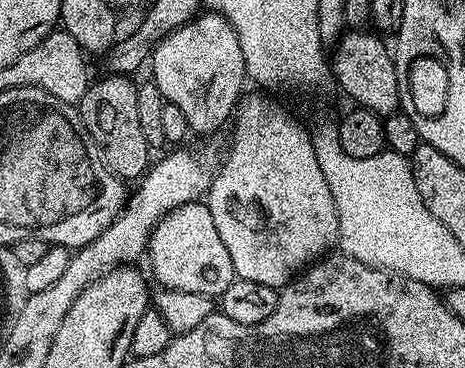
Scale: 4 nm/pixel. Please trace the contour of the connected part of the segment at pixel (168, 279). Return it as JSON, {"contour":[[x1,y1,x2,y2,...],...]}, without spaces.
{"contour":[[192,201,183,207,177,207,153,228,153,234,149,236,148,261,153,268,152,280,154,282,157,280,158,286,175,291,195,291,195,295,207,295,217,299,223,291,227,291,227,287,231,287,235,279,231,255,227,253,223,240,215,229,215,222,211,217,208,204,201,201]]}

